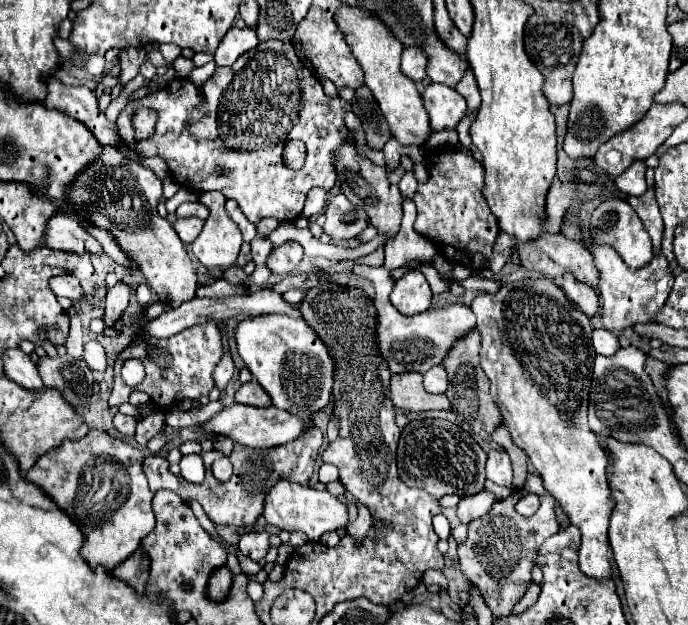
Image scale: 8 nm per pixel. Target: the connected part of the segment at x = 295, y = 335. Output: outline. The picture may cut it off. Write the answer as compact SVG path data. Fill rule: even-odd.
M263 314L245 318L235 330L237 352L259 386L269 394L271 406L299 418L323 410L331 400L335 360L323 340L305 320L293 320L281 314Z

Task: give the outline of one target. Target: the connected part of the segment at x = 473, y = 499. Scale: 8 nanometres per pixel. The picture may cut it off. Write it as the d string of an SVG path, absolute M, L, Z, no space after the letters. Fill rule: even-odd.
M481 490L481 492L473 494L473 496L465 496L457 506L457 516L459 516L459 520L463 524L469 524L471 520L477 520L477 518L485 516L493 508L493 504L497 500L499 498L493 492L487 492L487 490Z

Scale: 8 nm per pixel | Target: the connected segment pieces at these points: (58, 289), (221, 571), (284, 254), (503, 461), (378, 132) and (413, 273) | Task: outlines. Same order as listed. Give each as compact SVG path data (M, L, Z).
M61 274L61 276L53 276L49 280L49 286L51 290L55 292L55 296L67 296L71 300L83 300L85 294L81 290L81 284L75 276L71 274Z
M221 566L211 574L209 586L207 586L207 596L215 602L221 602L227 596L227 566Z
M289 240L289 242L271 250L271 254L267 256L265 266L273 274L287 274L301 262L301 258L303 258L303 248L297 242Z
M491 450L487 454L487 464L485 464L487 478L499 486L511 486L513 472L511 472L511 460L505 450Z
M361 86L355 90L355 98L351 102L351 110L361 120L361 126L365 130L365 140L371 150L383 150L383 146L389 142L391 132L387 128L387 122L379 110L377 100L373 98L371 90L367 86Z
M417 268L407 270L403 278L395 282L395 288L391 292L391 304L405 316L425 312L431 306L431 298L431 288Z

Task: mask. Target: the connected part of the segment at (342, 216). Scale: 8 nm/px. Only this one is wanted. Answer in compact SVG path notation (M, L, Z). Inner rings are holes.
M337 194L337 196L333 196L333 198L329 200L329 204L327 204L327 208L325 208L325 216L327 216L327 220L325 220L325 224L323 224L323 230L325 230L325 234L331 236L333 240L349 240L349 238L355 238L357 234L361 234L361 232L369 226L369 216L367 216L367 212L365 212L363 208L353 206L343 194Z

